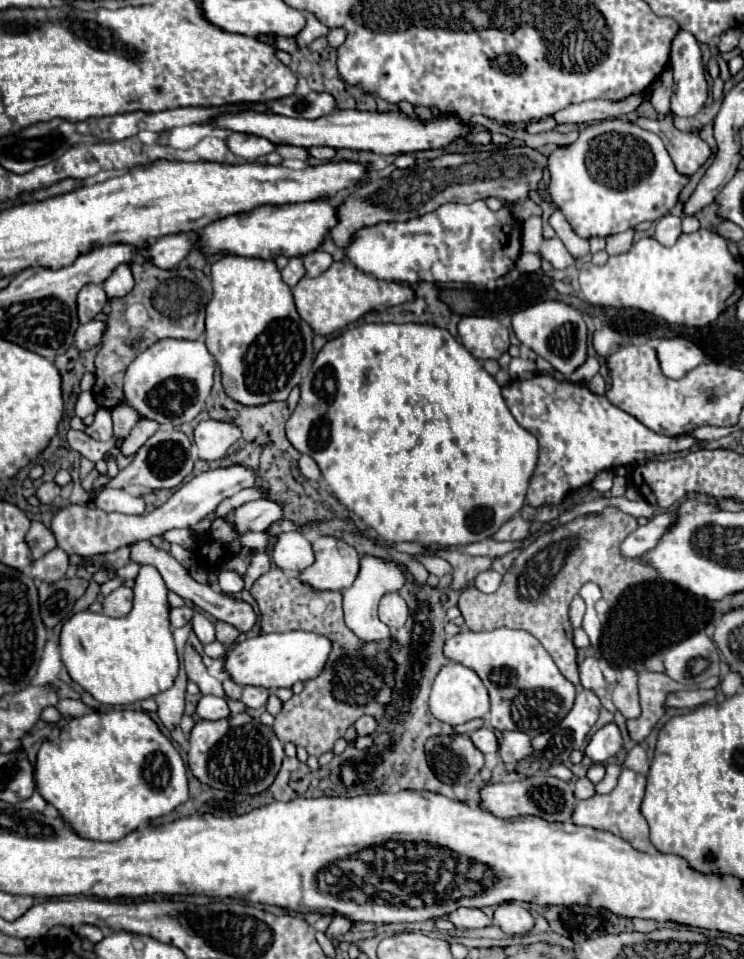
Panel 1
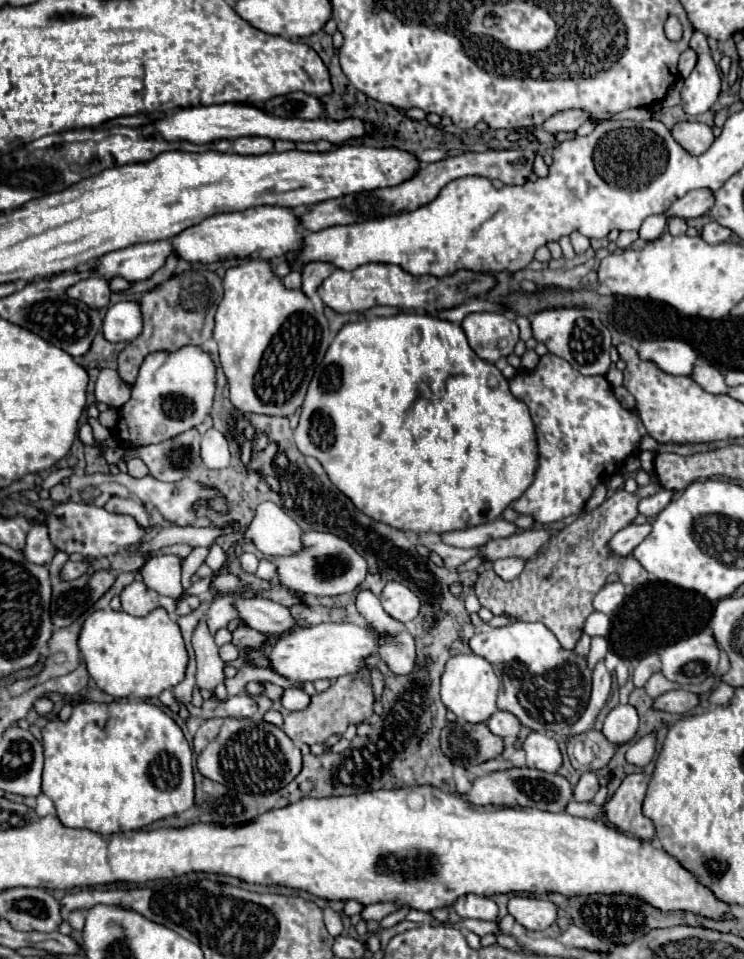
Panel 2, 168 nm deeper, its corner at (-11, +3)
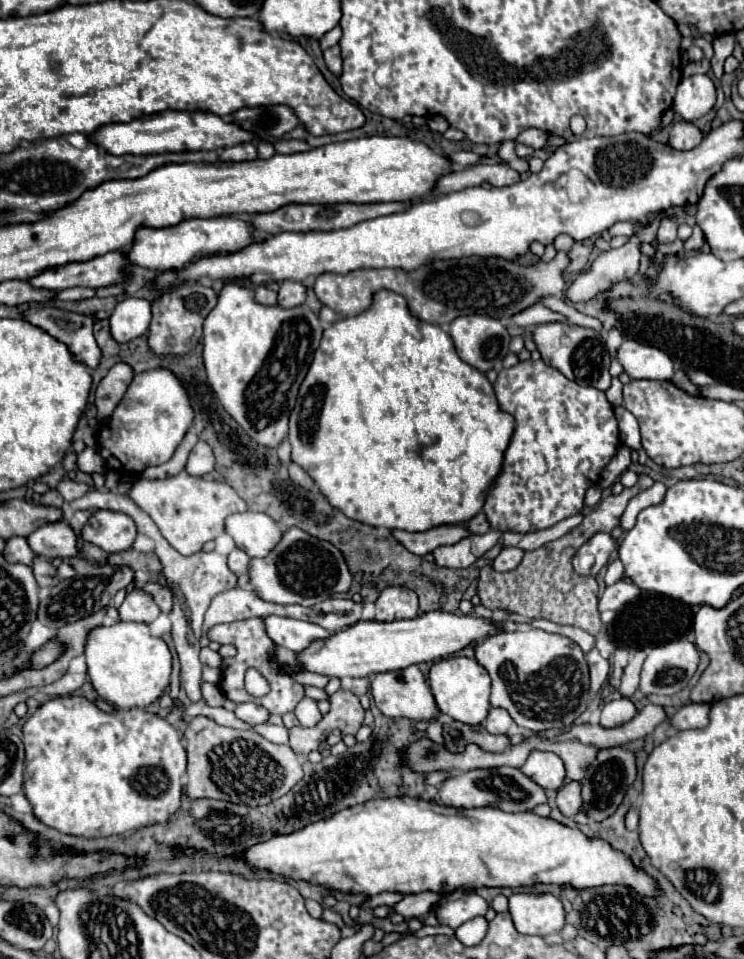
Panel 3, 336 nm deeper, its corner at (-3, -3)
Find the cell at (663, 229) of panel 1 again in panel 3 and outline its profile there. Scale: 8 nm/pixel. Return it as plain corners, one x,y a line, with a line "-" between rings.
664,217
662,221
660,221
660,227
658,227
658,237
656,237
656,241
658,243
672,243
672,241
676,241
676,229
678,229
678,225
672,221
672,219
668,219
668,217

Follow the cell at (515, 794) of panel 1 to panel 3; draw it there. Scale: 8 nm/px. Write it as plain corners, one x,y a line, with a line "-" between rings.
514,767
498,769
472,769
468,773
458,773
448,777
438,787
438,799
442,805
470,809
470,807
496,807
504,811
530,811
532,807
546,803
546,791
538,787
530,777

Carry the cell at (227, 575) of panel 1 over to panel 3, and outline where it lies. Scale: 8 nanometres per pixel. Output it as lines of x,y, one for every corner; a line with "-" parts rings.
234,549
230,555
228,555
228,567
234,571
234,573
248,573
248,565
250,565
250,557
240,551
240,549

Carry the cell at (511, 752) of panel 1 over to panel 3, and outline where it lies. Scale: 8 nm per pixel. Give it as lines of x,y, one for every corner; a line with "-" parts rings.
532,751
520,771
546,791
558,791
564,785
566,777
562,759
556,753
548,751

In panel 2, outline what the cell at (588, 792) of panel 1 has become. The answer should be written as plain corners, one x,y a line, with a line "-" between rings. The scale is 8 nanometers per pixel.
584,773
574,789
574,799
576,801
592,801
592,797
598,793
600,783
596,773

